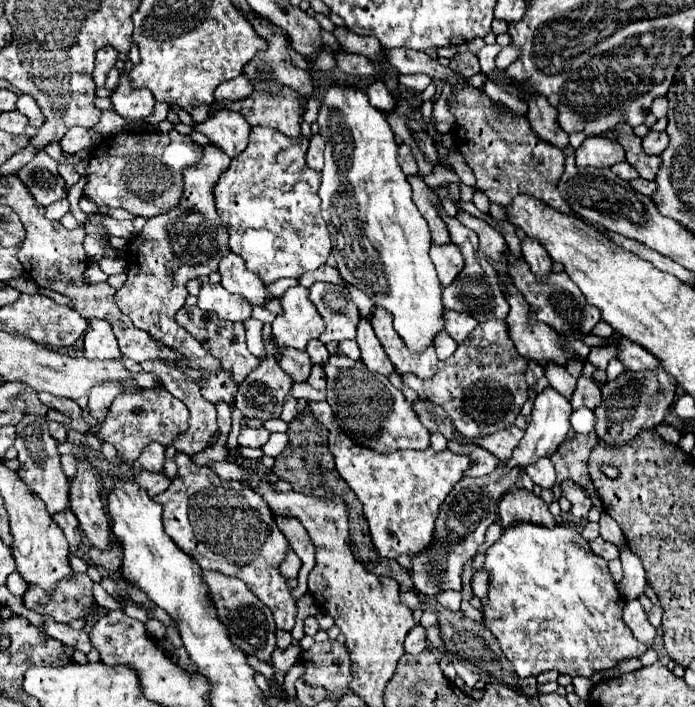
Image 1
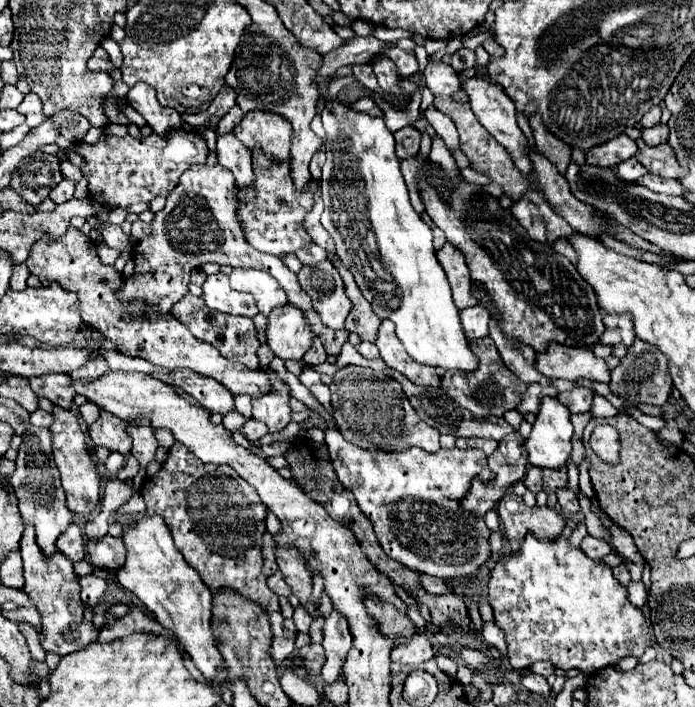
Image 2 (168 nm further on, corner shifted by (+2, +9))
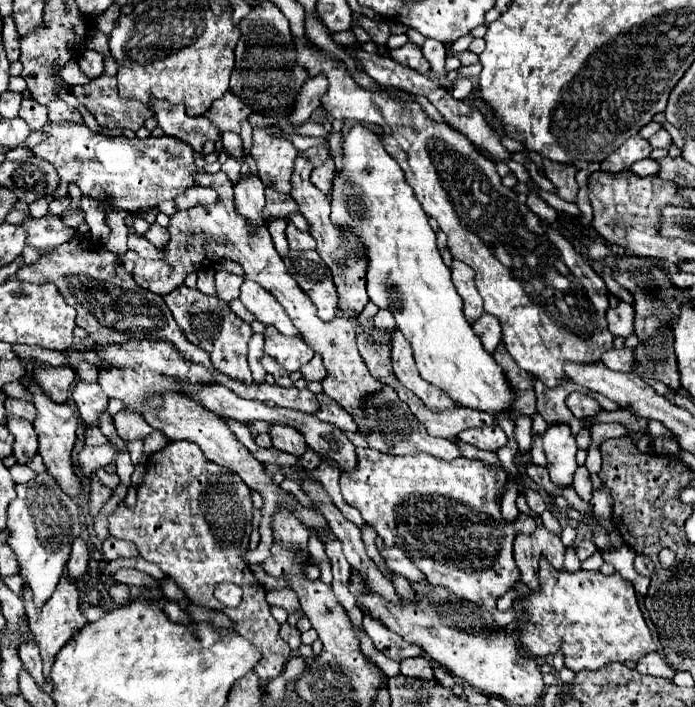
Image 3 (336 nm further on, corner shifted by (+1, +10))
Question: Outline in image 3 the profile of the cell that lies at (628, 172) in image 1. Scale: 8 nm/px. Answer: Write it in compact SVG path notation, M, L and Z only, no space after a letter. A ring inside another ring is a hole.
M645 158L645 160L639 160L631 166L631 172L637 174L637 176L651 176L651 174L657 174L657 162L651 160L651 158Z

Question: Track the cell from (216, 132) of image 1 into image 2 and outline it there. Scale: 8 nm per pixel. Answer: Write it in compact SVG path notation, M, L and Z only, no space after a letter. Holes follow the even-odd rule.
M232 133L218 135L216 161L234 173L238 187L248 187L254 183L252 155L236 137L232 137Z

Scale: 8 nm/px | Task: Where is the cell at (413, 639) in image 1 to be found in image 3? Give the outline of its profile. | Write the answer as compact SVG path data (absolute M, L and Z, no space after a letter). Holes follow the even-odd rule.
M423 656L405 658L399 664L401 664L401 674L405 674L405 676L413 676L413 678L433 678L431 662L427 658L423 658Z

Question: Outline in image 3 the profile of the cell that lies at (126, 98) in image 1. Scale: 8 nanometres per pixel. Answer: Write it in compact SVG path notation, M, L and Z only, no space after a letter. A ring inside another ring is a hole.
M151 98L149 108L153 110L153 114L159 122L159 128L167 136L189 142L197 154L203 152L203 144L209 138L211 140L219 138L219 130L213 124L209 124L209 120L205 120L203 116L199 116L199 118L187 116L185 106L181 106L181 104L171 104L165 100Z

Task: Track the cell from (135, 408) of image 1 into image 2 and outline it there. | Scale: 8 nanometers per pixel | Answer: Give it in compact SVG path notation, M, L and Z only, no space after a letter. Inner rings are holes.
M100 411L98 421L88 431L92 445L94 447L106 447L108 451L128 455L130 447L132 447L132 439L128 439L128 433L124 431L126 425L128 423L118 419L116 415L112 415L108 411Z

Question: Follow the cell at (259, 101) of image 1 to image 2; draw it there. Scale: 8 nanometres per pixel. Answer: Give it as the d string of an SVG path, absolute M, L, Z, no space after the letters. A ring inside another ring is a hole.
M250 111L244 115L242 123L234 127L234 135L252 151L260 147L272 161L290 159L290 137L292 127L286 119L276 113L262 113Z

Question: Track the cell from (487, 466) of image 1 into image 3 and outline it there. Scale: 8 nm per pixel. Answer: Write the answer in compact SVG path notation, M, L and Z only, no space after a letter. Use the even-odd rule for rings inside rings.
M481 426L481 428L463 430L459 438L479 450L491 450L491 452L507 444L507 436L499 426Z

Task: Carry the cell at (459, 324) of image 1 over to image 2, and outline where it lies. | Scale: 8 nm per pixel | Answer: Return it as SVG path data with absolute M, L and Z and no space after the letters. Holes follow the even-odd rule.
M476 305L470 309L460 311L460 319L464 325L464 333L468 337L468 341L476 341L482 337L488 337L488 321L490 321L490 313L486 311L486 307Z

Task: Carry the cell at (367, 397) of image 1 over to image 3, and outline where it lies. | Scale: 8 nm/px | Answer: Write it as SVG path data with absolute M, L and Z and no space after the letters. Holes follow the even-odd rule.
M383 384L381 392L373 392L373 396L369 396L369 402L361 402L365 406L361 406L365 412L363 416L357 416L353 422L357 424L357 430L361 434L361 428L373 432L373 434L363 434L365 440L369 442L371 448L383 452L383 454L393 454L393 456L405 456L405 454L419 454L419 452L427 452L435 458L441 460L453 460L457 456L461 456L459 448L455 446L453 440L445 440L445 438L437 438L437 436L429 436L425 426L413 416L413 412L409 410L409 406L397 396L397 392Z

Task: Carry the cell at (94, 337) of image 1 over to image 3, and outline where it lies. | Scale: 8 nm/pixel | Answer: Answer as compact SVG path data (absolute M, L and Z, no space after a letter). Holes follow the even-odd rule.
M77 378L73 386L73 400L77 402L85 424L97 424L97 416L107 408L109 398L103 394L99 382L85 382Z

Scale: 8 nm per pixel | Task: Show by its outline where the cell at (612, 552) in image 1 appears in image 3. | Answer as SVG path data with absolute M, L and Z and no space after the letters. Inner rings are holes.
M581 540L577 544L577 556L581 562L585 562L589 556L593 556L597 552L597 546L593 544L593 540Z

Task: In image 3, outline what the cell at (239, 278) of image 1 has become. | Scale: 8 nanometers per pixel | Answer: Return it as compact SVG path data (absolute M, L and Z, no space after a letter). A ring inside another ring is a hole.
M253 280L243 282L243 286L241 286L241 302L247 306L247 310L251 310L257 316L259 322L271 324L281 334L287 334L287 336L299 334L297 328L291 324L287 312L277 302L277 298L273 298L273 294L269 294L257 282L253 282Z

